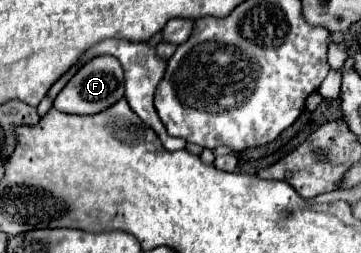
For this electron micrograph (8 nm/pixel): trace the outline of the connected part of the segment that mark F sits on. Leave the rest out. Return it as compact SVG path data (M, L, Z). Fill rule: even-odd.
M101 55L101 57L95 57L93 61L89 61L87 65L83 65L75 73L75 77L65 85L65 89L53 101L53 107L67 115L97 115L123 99L123 95L125 95L123 85L125 85L125 81L123 81L121 63L115 57Z

